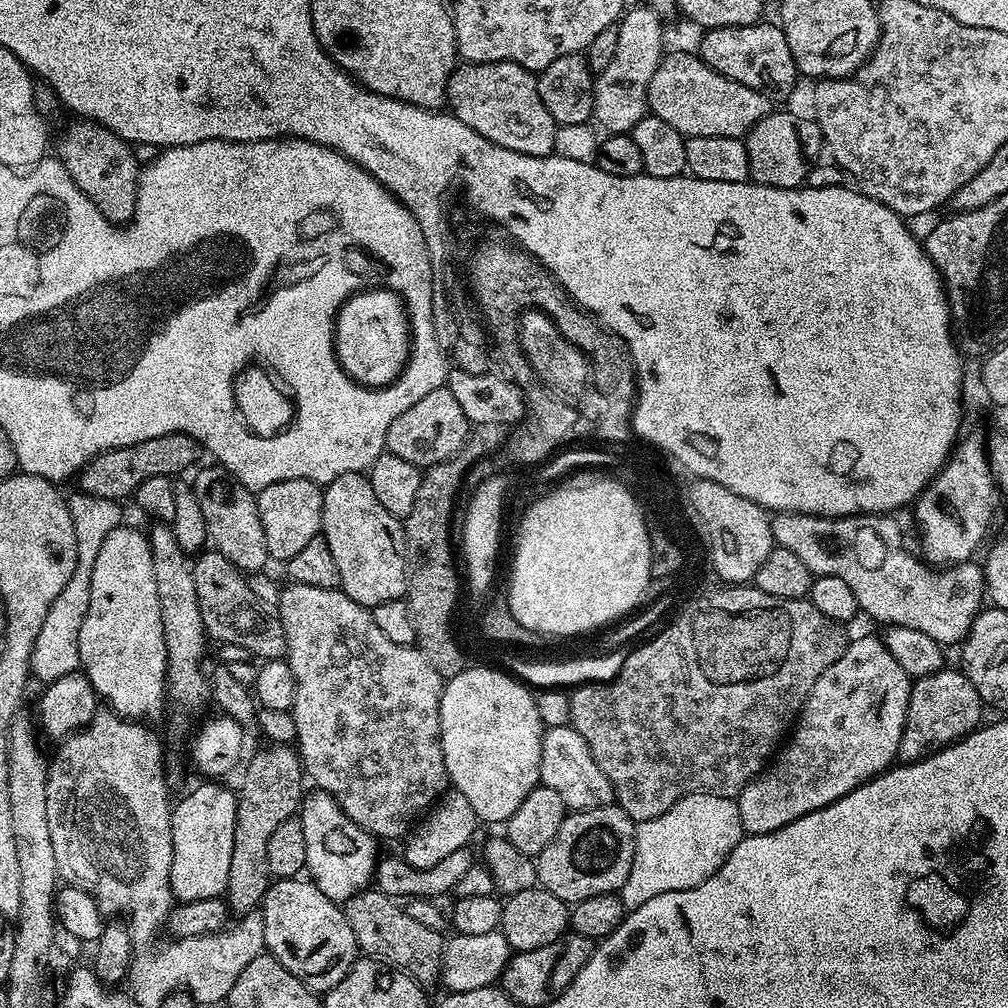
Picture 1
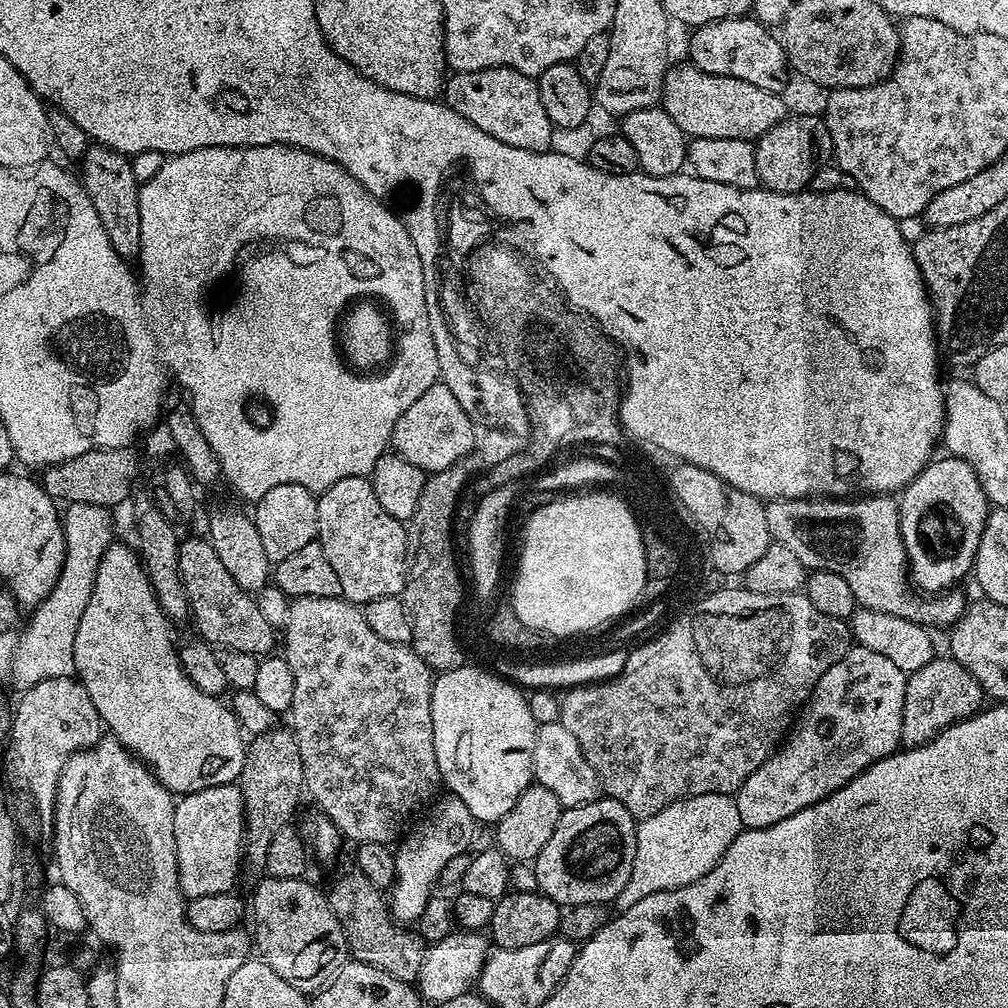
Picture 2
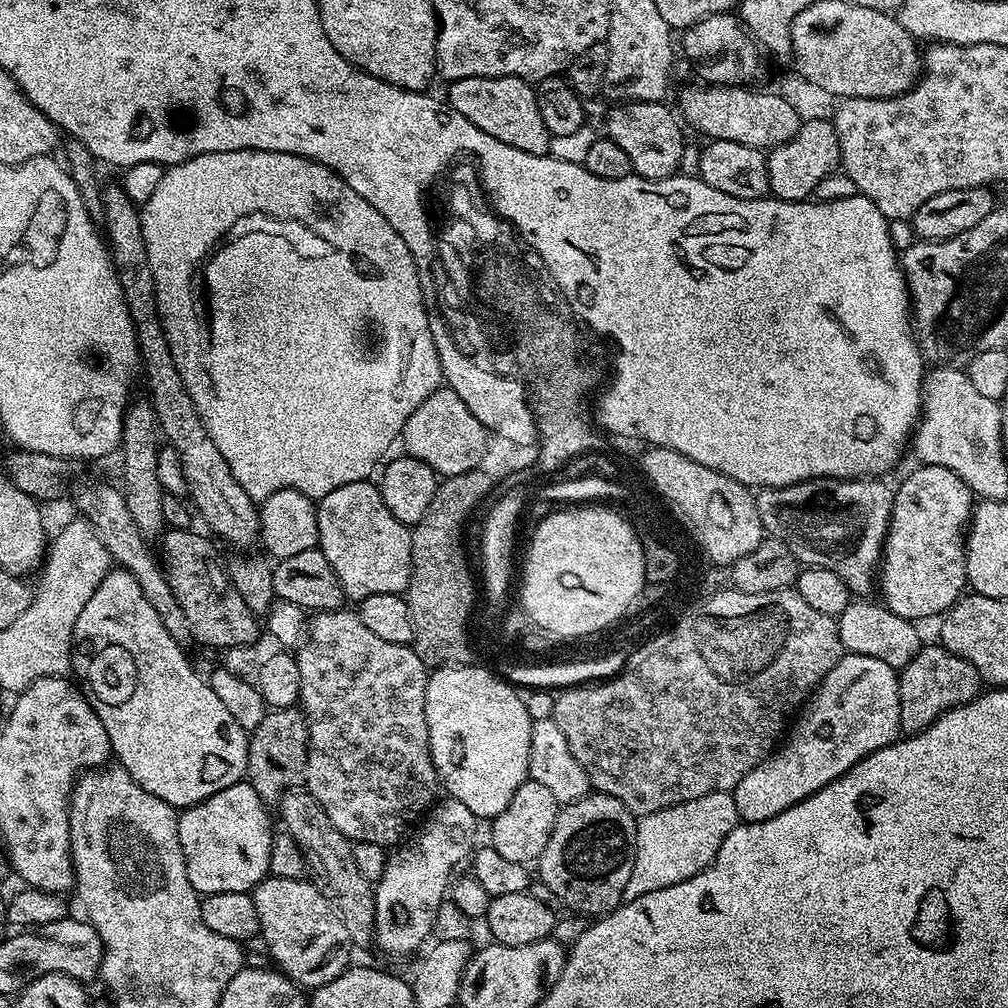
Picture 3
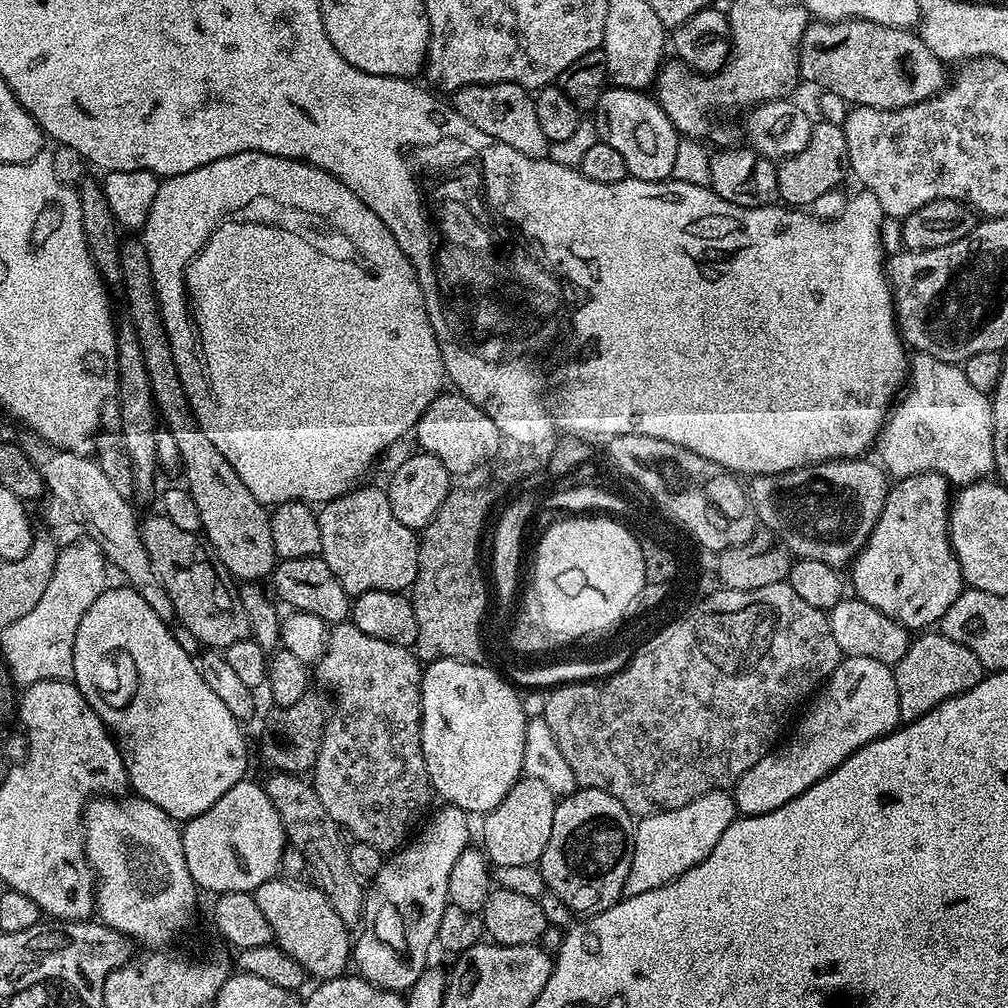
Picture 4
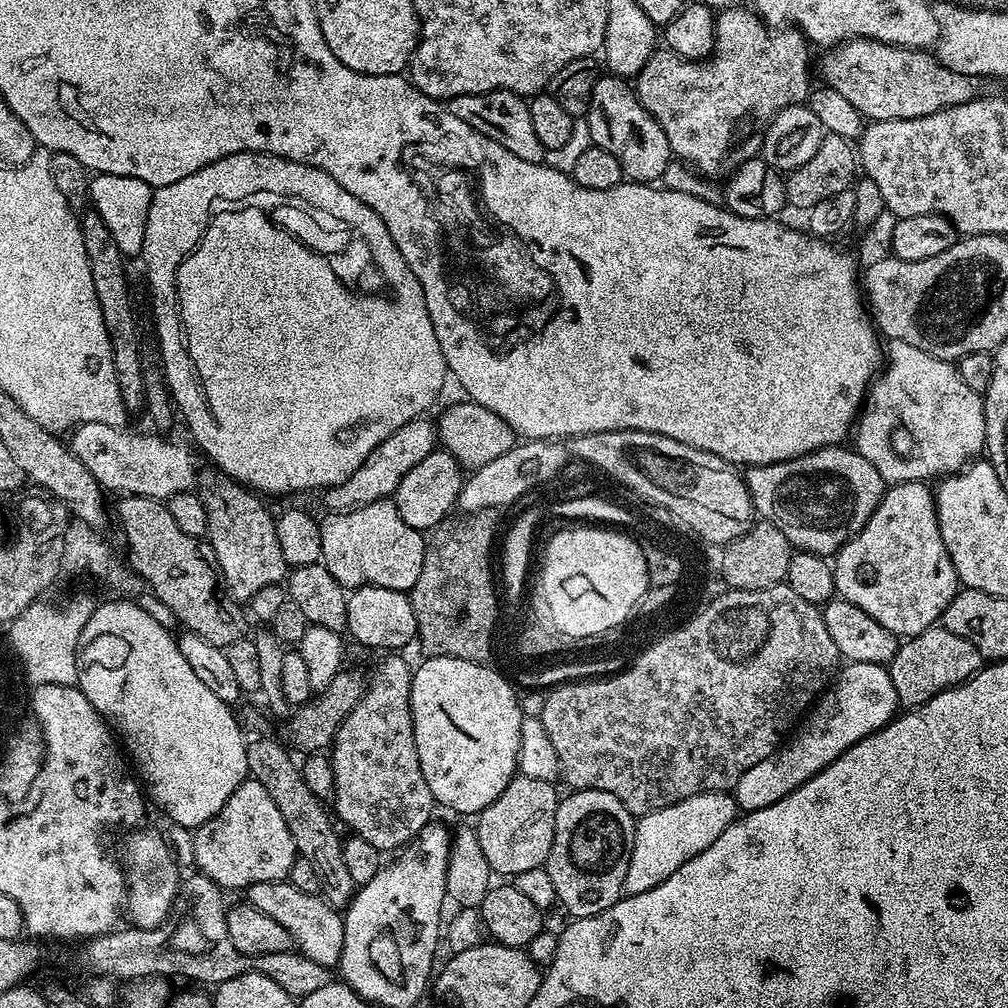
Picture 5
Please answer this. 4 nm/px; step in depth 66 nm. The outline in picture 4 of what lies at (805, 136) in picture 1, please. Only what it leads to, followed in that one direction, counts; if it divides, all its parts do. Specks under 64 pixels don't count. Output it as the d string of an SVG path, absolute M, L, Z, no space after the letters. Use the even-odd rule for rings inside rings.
M826 119L812 125L810 142L798 154L779 161L776 169L776 191L779 199L788 206L812 204L820 200L831 188L836 188L849 175L846 134L839 124L832 124Z

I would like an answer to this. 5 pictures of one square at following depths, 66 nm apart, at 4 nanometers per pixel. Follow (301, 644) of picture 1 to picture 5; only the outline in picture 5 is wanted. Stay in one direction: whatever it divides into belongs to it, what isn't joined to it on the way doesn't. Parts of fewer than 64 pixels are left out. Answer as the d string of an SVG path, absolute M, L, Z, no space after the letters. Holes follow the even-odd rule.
M388 654L384 661L376 668L376 673L370 676L364 689L364 696L357 702L354 709L347 718L345 718L340 727L336 729L336 738L330 745L330 753L332 752L332 804L334 816L337 821L341 820L349 829L351 835L366 838L366 842L370 842L370 846L374 846L382 854L392 854L397 850L403 849L411 844L412 839L423 830L426 825L433 819L432 808L434 809L434 801L430 794L430 786L426 786L426 778L422 774L422 766L418 762L418 750L414 742L414 726L412 725L412 674L413 665L407 664L403 660L403 655Z

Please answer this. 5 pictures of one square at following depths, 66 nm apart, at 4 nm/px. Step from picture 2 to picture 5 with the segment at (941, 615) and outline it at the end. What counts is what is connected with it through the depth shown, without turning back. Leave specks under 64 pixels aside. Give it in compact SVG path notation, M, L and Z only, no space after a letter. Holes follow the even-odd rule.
M848 446L819 448L786 462L754 464L743 473L743 477L755 515L763 523L782 530L793 549L812 552L825 558L839 552L851 536L860 532L886 491L882 474L878 474L878 470L874 470L874 466L870 466L870 462L862 458L862 454Z

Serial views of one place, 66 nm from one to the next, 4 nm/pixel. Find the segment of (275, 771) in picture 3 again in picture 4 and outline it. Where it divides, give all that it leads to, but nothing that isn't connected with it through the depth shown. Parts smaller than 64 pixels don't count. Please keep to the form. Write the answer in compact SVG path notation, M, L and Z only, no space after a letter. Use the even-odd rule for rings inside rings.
M310 690L298 698L294 706L276 708L273 713L265 722L264 733L260 736L260 752L264 755L265 762L269 764L269 769L278 772L307 773L318 758L324 727L328 724L329 697L323 691Z

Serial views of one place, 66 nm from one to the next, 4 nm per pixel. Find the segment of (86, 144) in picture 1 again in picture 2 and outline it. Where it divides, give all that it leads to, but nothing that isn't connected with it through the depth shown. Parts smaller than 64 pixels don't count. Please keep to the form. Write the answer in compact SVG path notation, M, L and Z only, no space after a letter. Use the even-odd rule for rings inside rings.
M99 146L89 147L79 165L79 179L84 185L84 193L90 198L92 208L106 230L110 246L123 260L132 262L139 257L142 238L142 214L140 213L140 181L136 180L132 161L121 152Z

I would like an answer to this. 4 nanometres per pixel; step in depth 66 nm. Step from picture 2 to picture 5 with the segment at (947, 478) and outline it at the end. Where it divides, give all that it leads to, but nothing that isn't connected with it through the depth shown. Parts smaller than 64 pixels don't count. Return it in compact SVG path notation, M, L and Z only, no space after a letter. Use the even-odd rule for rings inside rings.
M911 480L891 485L860 532L851 536L835 553L832 573L836 583L836 596L858 606L878 626L886 626L897 638L922 634L943 617L946 606L956 597L958 581L954 562L942 542L936 517L936 497L925 481Z

